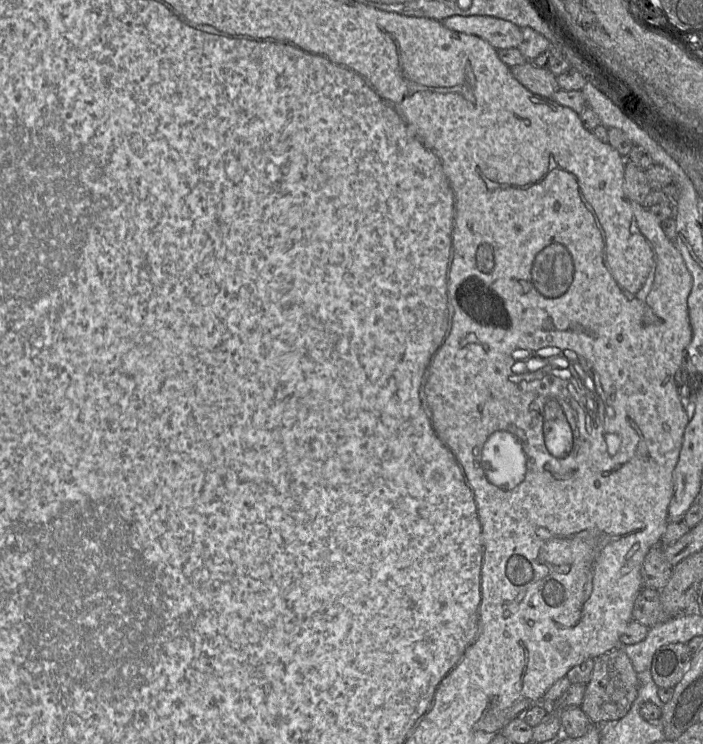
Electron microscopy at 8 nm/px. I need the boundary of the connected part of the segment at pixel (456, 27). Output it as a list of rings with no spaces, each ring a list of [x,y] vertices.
[[[455,15],[441,22],[450,30],[480,37],[496,50],[517,48],[522,42],[522,32],[517,25],[496,17]]]

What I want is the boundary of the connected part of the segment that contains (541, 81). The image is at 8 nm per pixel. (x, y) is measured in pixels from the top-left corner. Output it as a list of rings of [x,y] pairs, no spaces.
[[[532,62],[511,67],[514,78],[537,96],[551,98],[559,89],[557,77],[549,70],[536,67]]]

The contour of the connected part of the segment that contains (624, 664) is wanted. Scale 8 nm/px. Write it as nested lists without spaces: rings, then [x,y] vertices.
[[[619,645],[612,651],[594,658],[593,672],[586,685],[580,707],[594,725],[617,721],[628,713],[638,696],[638,691],[638,673],[624,649]]]

